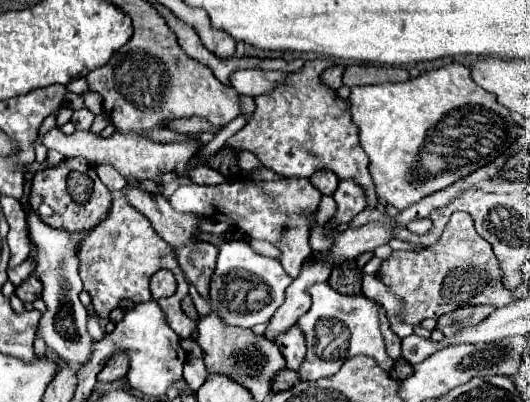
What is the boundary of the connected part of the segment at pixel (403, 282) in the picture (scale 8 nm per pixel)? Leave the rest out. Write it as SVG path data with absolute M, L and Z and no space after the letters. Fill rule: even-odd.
M454 212L442 238L422 252L392 252L378 270L380 282L402 300L400 320L416 326L426 318L440 318L462 306L490 304L502 308L514 300L514 292L502 286L502 272L492 246L474 230L466 212ZM444 286L444 296L442 296Z

